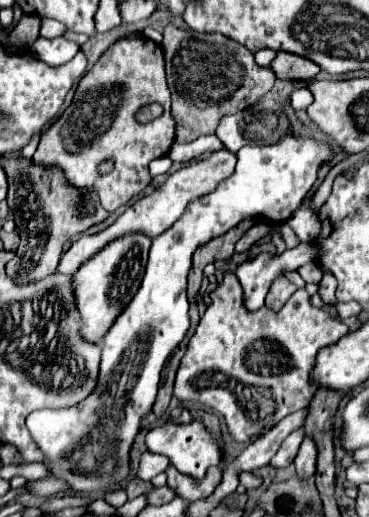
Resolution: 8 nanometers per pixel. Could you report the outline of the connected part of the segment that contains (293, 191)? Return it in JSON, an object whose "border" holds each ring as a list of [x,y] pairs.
{"border":[[[286,133],[282,141],[274,145],[244,145],[236,157],[236,171],[232,177],[222,181],[216,191],[200,197],[200,203],[190,203],[184,217],[180,217],[166,233],[156,237],[150,247],[150,259],[146,265],[146,275],[142,279],[142,285],[130,305],[122,311],[122,315],[114,321],[110,331],[106,333],[102,341],[102,361],[100,361],[100,373],[94,391],[72,407],[58,407],[58,409],[38,409],[26,417],[26,427],[40,447],[40,451],[46,457],[46,465],[50,469],[50,475],[56,479],[62,479],[68,483],[72,491],[98,491],[98,489],[114,489],[122,481],[130,479],[130,451],[134,445],[136,435],[140,433],[140,421],[152,411],[158,383],[160,383],[160,371],[168,357],[176,351],[176,347],[182,343],[190,329],[190,301],[186,293],[186,277],[192,265],[192,255],[198,245],[208,243],[214,237],[224,235],[228,229],[236,227],[246,217],[262,215],[262,219],[270,223],[284,223],[290,219],[290,215],[300,207],[304,195],[310,191],[310,187],[316,181],[318,167],[322,161],[330,159],[332,151],[328,147],[327,138],[321,133],[313,136],[294,137],[292,133]]]}

